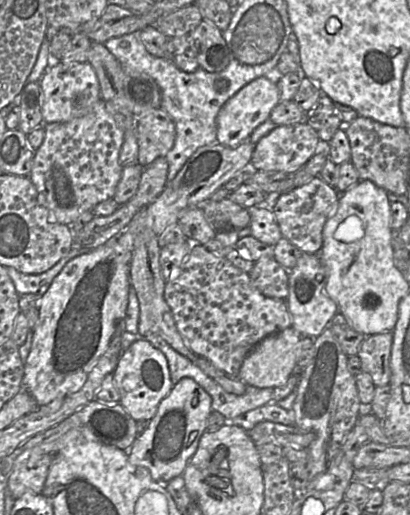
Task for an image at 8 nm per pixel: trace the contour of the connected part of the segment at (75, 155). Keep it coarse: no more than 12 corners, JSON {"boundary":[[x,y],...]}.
{"boundary":[[102,99],[43,124],[29,178],[62,224],[114,198],[125,133]]}

